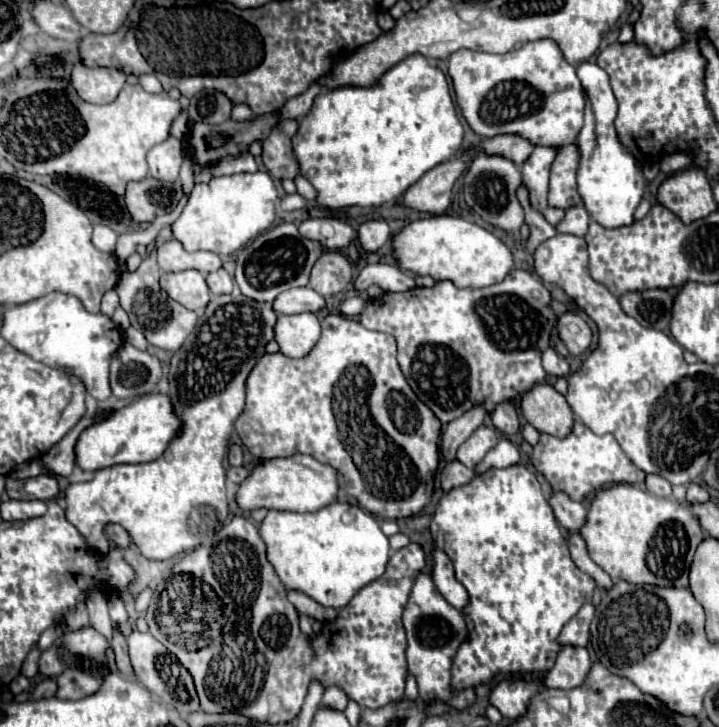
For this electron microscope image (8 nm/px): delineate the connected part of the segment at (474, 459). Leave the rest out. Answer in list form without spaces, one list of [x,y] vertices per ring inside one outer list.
[[[481,426],[477,432],[473,432],[473,436],[469,436],[469,440],[465,440],[465,444],[461,444],[457,450],[457,460],[467,468],[475,468],[477,462],[497,444],[497,440],[499,436],[493,428]]]

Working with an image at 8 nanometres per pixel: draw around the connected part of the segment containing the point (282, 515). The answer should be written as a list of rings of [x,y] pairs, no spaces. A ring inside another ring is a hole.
[[[333,502],[317,512],[299,514],[299,512],[279,512],[269,510],[259,526],[261,538],[267,546],[269,562],[273,564],[279,580],[289,590],[297,590],[319,602],[327,608],[343,608],[357,594],[359,588],[379,578],[385,572],[385,564],[389,560],[389,540],[381,532],[377,518],[369,512],[359,510],[347,502]]]

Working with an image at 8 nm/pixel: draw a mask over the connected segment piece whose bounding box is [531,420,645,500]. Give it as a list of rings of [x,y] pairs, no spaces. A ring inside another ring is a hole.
[[[579,420],[573,424],[573,430],[565,438],[541,434],[539,442],[533,446],[531,462],[547,478],[553,490],[561,490],[573,500],[583,500],[589,492],[599,490],[607,484],[641,484],[645,480],[645,472],[625,456],[611,434],[593,434]]]

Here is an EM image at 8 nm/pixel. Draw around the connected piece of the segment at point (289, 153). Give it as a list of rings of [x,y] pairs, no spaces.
[[[281,120],[263,140],[263,164],[275,180],[295,178],[299,174],[299,164],[291,146],[295,132],[297,120]]]

